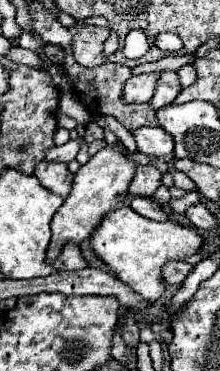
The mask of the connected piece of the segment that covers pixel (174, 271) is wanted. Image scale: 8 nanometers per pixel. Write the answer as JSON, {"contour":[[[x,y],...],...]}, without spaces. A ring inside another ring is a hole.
{"contour":[[[170,261],[170,263],[164,265],[162,275],[164,275],[164,281],[166,281],[168,285],[180,287],[192,269],[194,269],[194,267],[188,265],[186,261]]]}

